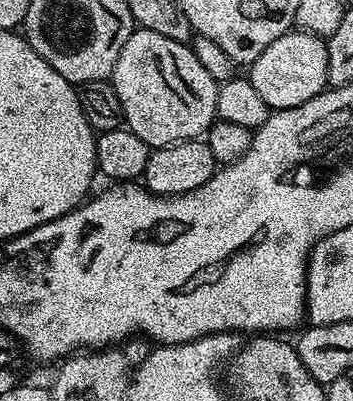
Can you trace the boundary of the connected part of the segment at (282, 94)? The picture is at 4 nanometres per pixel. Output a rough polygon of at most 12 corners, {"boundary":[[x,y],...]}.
{"boundary":[[294,28],[249,63],[271,111],[327,89],[326,42]]}

